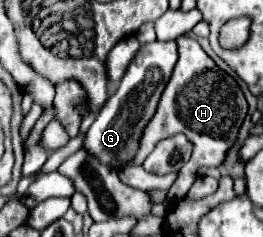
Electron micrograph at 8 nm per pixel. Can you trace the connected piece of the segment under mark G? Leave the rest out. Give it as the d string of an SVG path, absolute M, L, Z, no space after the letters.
M155 40L151 44L143 44L137 50L135 58L127 66L125 76L119 82L117 92L109 96L109 100L105 102L105 108L101 108L97 120L87 130L87 138L83 146L89 152L93 152L103 164L111 166L109 162L115 162L115 160L123 160L123 162L131 160L131 156L137 152L141 132L145 124L151 120L151 116L155 114L157 102L171 78L175 62L177 62L175 40L169 40L169 42Z

